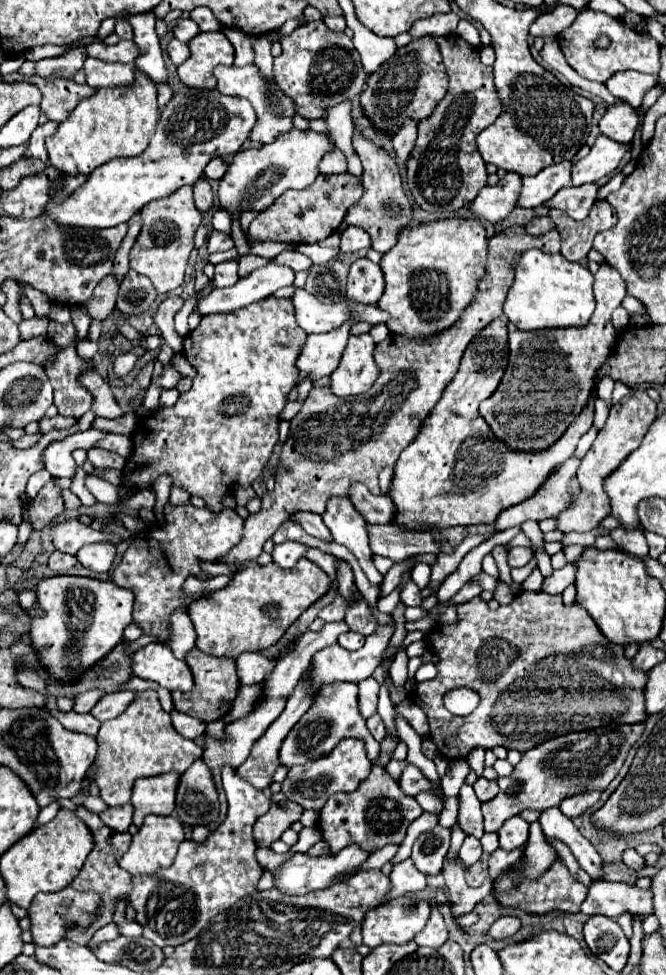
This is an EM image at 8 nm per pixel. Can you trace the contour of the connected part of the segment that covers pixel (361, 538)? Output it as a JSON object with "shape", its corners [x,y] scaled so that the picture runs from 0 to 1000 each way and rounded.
{"shape":[[[495,511],[492,521],[483,527],[489,542],[498,546],[502,556],[520,560],[541,576],[547,589],[559,601],[574,601],[577,591],[565,585],[559,576],[559,566],[553,560],[553,539],[541,525],[523,511]]]}

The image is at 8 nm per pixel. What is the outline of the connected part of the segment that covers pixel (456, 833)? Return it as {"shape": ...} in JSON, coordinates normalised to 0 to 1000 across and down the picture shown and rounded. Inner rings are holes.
{"shape":[[[682,845],[677,849],[677,865],[671,876],[674,880],[683,880],[688,877],[697,859],[700,859],[700,853],[691,849],[691,845]]]}

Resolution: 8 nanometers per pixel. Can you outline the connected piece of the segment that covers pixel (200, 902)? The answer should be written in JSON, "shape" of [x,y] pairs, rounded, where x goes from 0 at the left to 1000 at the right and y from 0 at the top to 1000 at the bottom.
{"shape":[[[333,788],[333,804],[342,818],[339,839],[297,866],[276,862],[255,890],[231,898],[201,898],[195,927],[204,933],[204,946],[216,952],[216,962],[234,970],[267,970],[297,960],[300,954],[324,937],[336,935],[360,921],[384,917],[384,907],[393,898],[393,888],[384,882],[384,864],[378,857],[381,843],[402,831],[405,818],[378,808],[369,800],[351,794],[351,788]]]}

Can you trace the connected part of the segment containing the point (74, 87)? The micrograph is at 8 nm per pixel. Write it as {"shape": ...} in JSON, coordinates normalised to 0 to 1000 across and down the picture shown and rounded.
{"shape":[[[21,74],[21,76],[12,76],[6,82],[51,84],[63,94],[63,107],[60,107],[63,115],[72,119],[72,123],[87,123],[87,125],[99,123],[120,103],[135,101],[144,94],[144,90],[135,90],[132,86],[114,86],[111,82],[99,82],[99,80],[60,80],[60,78],[39,80]]]}

